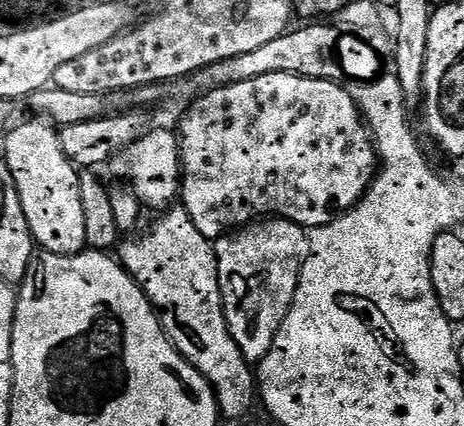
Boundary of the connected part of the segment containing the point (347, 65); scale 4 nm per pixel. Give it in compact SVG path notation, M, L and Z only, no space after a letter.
M312 22L304 28L291 29L287 34L270 40L265 47L243 56L231 57L230 60L219 61L193 75L193 82L200 88L225 86L240 83L242 80L254 79L255 76L269 75L270 72L290 71L291 74L310 76L312 79L330 79L343 81L350 78L352 82L373 81L376 76L376 60L378 54L374 50L364 52L364 46L352 35L341 32L336 24Z

